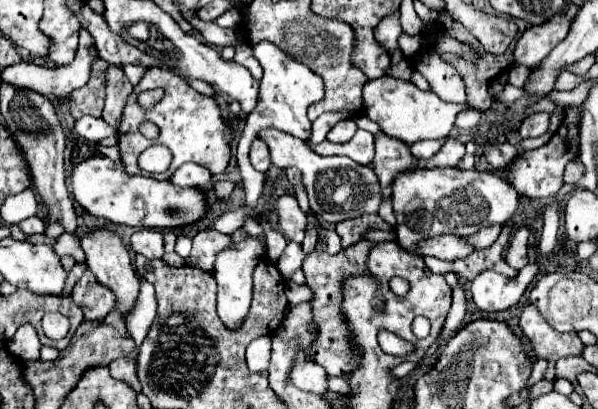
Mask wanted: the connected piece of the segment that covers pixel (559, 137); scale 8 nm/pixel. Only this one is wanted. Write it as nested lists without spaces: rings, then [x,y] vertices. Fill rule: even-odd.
[[[567,106],[563,124],[553,134],[553,138],[541,148],[529,150],[523,156],[517,156],[517,160],[505,170],[505,174],[511,178],[513,188],[519,194],[529,196],[529,198],[551,198],[557,194],[557,190],[563,186],[563,170],[567,162],[579,156],[579,120],[581,120],[581,108]]]

